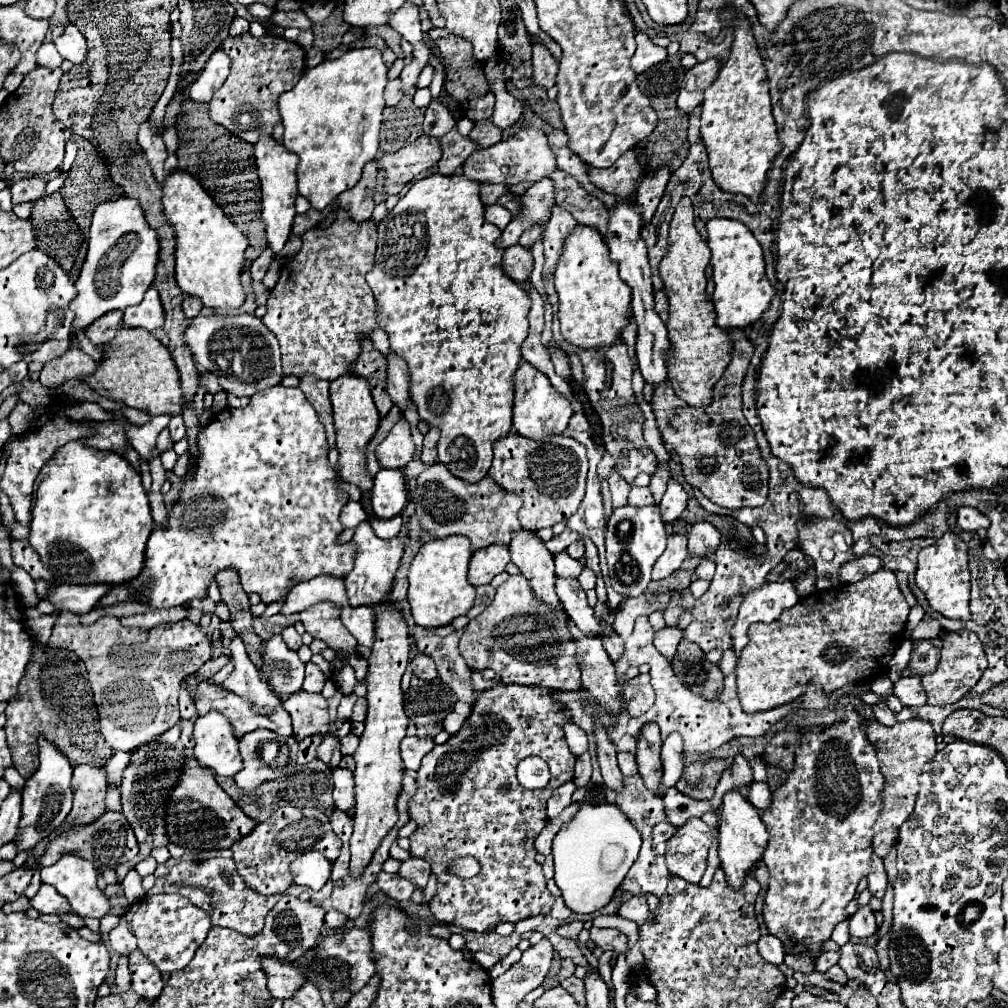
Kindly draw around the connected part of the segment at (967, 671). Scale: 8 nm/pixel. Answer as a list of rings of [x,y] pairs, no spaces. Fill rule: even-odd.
[[[956,631],[946,633],[943,637],[941,659],[932,674],[922,676],[921,682],[927,694],[927,704],[932,706],[948,705],[960,701],[982,677],[986,665],[986,655],[982,643],[972,631]]]

